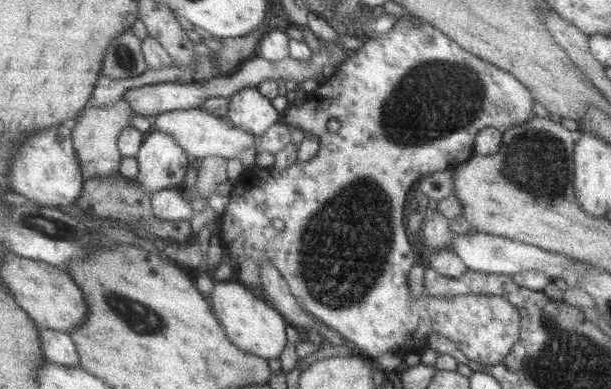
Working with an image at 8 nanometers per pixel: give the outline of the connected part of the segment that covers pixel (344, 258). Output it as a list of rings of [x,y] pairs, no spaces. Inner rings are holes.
[[[409,17],[404,19],[397,18],[396,22],[393,24],[393,27],[386,34],[383,34],[379,37],[375,37],[375,39],[366,40],[359,49],[349,52],[347,58],[336,67],[337,71],[335,75],[333,75],[333,77],[329,79],[326,79],[325,81],[322,81],[317,87],[316,91],[307,94],[306,102],[304,105],[299,106],[299,103],[292,103],[289,105],[288,108],[285,109],[285,126],[287,126],[289,129],[299,128],[305,133],[306,136],[315,136],[317,139],[320,140],[320,151],[315,157],[313,157],[313,159],[310,159],[309,161],[304,161],[303,163],[297,161],[287,169],[279,169],[276,165],[274,165],[270,167],[249,168],[249,170],[246,170],[242,174],[242,177],[239,179],[238,186],[233,189],[231,195],[231,202],[226,208],[223,215],[221,216],[221,241],[223,244],[223,249],[225,249],[225,251],[228,252],[228,254],[235,259],[237,264],[243,261],[244,259],[253,259],[259,266],[261,266],[264,264],[264,259],[270,259],[270,261],[275,264],[275,267],[279,268],[279,271],[285,278],[285,281],[289,284],[291,293],[296,297],[298,304],[305,311],[308,311],[311,315],[314,315],[318,322],[321,322],[325,326],[328,326],[331,330],[335,329],[335,331],[341,333],[345,340],[353,341],[353,343],[355,343],[358,349],[364,351],[369,356],[373,357],[373,359],[377,359],[385,353],[397,353],[404,358],[418,358],[419,355],[421,355],[421,353],[423,352],[423,350],[428,347],[428,335],[431,335],[431,333],[440,333],[443,334],[445,337],[448,337],[454,344],[457,344],[458,348],[470,360],[477,361],[479,363],[482,363],[483,365],[494,366],[495,364],[501,363],[505,359],[505,357],[509,355],[511,348],[520,338],[520,313],[518,312],[516,307],[513,307],[511,303],[507,301],[507,299],[493,294],[459,296],[456,295],[455,297],[430,297],[423,296],[422,294],[420,298],[417,298],[416,302],[411,300],[411,297],[409,296],[409,288],[407,285],[407,275],[409,274],[409,270],[411,269],[411,267],[415,265],[415,259],[417,259],[417,250],[413,248],[413,245],[411,245],[411,243],[409,243],[409,237],[407,236],[408,233],[406,232],[405,225],[403,224],[403,217],[405,217],[405,213],[403,211],[405,211],[405,201],[407,201],[407,195],[409,195],[409,190],[413,189],[413,186],[417,186],[417,184],[423,177],[431,176],[432,174],[437,173],[437,171],[445,171],[451,169],[451,167],[456,167],[460,163],[467,161],[475,153],[473,141],[474,137],[476,136],[476,133],[480,129],[483,129],[485,127],[495,127],[499,131],[504,131],[505,128],[520,126],[521,124],[525,123],[525,121],[529,121],[529,119],[531,119],[531,111],[534,108],[535,100],[531,96],[531,92],[527,90],[527,87],[525,87],[523,83],[520,83],[515,77],[513,77],[511,73],[499,70],[499,67],[495,67],[479,59],[479,57],[473,56],[473,54],[463,50],[461,46],[457,46],[457,44],[455,44],[455,42],[453,42],[453,40],[451,40],[448,35],[445,35],[442,31],[439,31],[439,29],[437,29],[431,23],[427,23],[426,21],[422,22],[423,26],[417,28],[417,26],[415,26],[415,24],[413,24],[411,20],[409,20]],[[333,118],[335,118],[335,120],[337,120],[337,122],[341,124],[339,131],[335,132],[335,134],[327,131],[327,123]],[[276,219],[282,219],[284,221],[284,228],[282,230],[280,230],[275,225]]]

